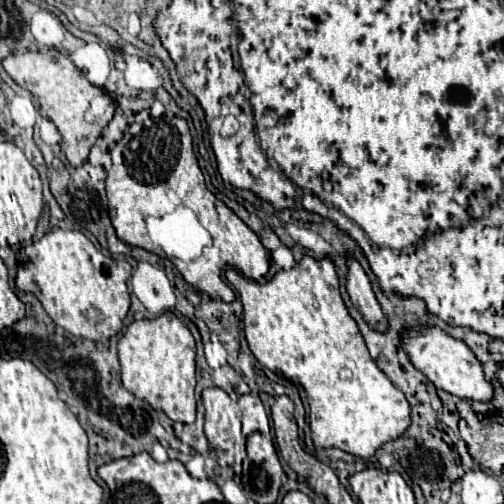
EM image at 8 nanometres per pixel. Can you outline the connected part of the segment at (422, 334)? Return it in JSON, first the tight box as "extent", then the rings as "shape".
{"extent":[403,327,495,403],"shape":[[[427,327],[427,329],[407,329],[403,335],[403,347],[411,359],[411,363],[427,375],[427,379],[437,387],[443,389],[455,397],[461,399],[471,399],[471,401],[481,401],[489,403],[495,397],[493,383],[485,377],[483,363],[473,355],[473,351],[463,343],[447,335],[445,331],[437,327]]]}

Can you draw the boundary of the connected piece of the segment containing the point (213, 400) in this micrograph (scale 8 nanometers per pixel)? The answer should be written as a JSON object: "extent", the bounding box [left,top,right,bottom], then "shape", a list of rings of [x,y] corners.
{"extent":[203,387,246,467],"shape":[[[209,387],[203,391],[205,405],[205,437],[217,455],[221,467],[230,466],[236,458],[246,458],[246,437],[242,434],[241,416],[237,401],[223,389]]]}

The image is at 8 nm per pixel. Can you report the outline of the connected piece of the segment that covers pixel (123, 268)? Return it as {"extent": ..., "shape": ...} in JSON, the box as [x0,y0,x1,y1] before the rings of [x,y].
{"extent":[15,229,129,341],"shape":[[[53,229],[27,249],[27,259],[19,259],[15,283],[21,291],[31,291],[49,317],[71,335],[105,341],[121,331],[129,311],[129,275],[127,261],[105,257],[83,233]]]}

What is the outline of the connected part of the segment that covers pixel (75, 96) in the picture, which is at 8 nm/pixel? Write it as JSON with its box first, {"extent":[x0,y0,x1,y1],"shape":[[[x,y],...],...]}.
{"extent":[3,49,115,167],"shape":[[[49,49],[45,53],[27,51],[23,55],[9,55],[3,59],[3,67],[19,87],[37,97],[39,107],[57,125],[63,137],[63,151],[67,161],[71,163],[71,167],[81,167],[89,155],[89,149],[113,119],[115,101],[111,99],[111,95],[105,89],[91,85],[77,71],[73,61],[57,49]]]}

